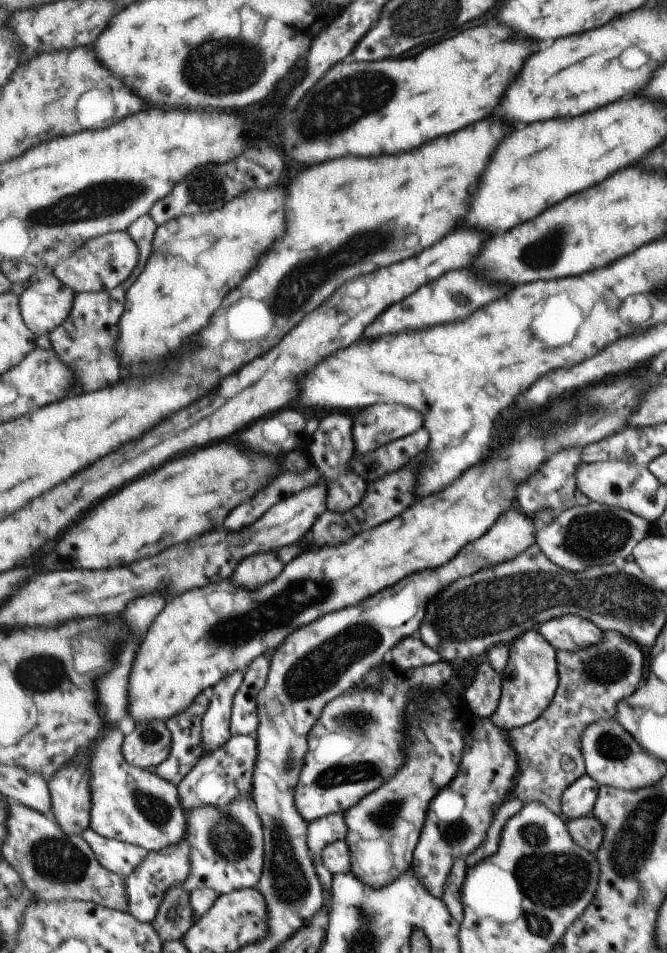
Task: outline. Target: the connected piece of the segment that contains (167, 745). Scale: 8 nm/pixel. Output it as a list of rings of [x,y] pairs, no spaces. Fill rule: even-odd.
[[[165,721],[137,723],[125,737],[124,757],[130,765],[155,770],[172,754],[172,732]]]

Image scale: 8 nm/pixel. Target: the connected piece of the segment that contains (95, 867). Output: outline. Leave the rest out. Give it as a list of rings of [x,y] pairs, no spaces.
[[[9,801],[8,811],[8,835],[2,846],[2,858],[17,869],[34,898],[51,902],[89,901],[130,912],[125,878],[105,868],[83,836],[67,834],[55,818],[29,805]]]

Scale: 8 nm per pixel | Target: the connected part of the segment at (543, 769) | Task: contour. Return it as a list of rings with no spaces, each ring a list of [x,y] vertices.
[[[609,631],[604,633],[604,640],[587,650],[558,651],[560,683],[551,703],[543,715],[524,727],[510,731],[512,745],[518,752],[520,777],[518,785],[512,790],[510,800],[520,798],[527,803],[538,802],[548,805],[554,813],[562,815],[562,799],[564,792],[586,774],[586,762],[583,752],[583,736],[587,728],[599,719],[611,720],[616,718],[617,705],[631,696],[642,683],[645,672],[645,656],[635,642],[627,642],[621,633]]]

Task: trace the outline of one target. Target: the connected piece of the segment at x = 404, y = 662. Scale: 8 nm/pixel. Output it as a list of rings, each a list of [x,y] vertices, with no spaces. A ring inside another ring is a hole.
[[[417,634],[402,640],[391,650],[389,658],[403,670],[429,666],[442,661],[441,654],[427,646]]]

